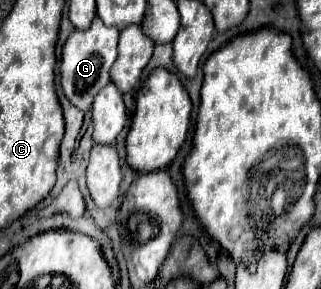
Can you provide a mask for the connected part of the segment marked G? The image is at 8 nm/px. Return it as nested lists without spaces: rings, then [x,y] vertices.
[[[95,18],[89,30],[75,30],[61,52],[61,88],[69,102],[77,106],[79,110],[87,112],[93,104],[95,94],[107,86],[109,80],[109,68],[117,58],[117,38],[119,30],[113,26],[105,26],[101,18]]]

